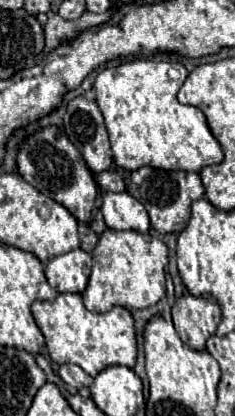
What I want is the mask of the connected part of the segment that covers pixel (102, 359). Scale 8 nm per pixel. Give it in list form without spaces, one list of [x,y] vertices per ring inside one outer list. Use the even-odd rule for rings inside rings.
[[[59,294],[53,302],[35,302],[31,312],[45,336],[51,360],[57,364],[77,364],[89,376],[97,376],[107,366],[119,364],[133,368],[137,362],[135,322],[127,308],[115,306],[105,314],[89,312],[83,306],[81,294]]]

